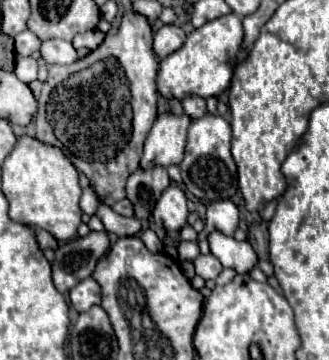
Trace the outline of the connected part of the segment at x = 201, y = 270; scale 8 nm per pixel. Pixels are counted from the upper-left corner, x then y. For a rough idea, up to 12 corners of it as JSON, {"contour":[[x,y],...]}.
{"contour":[[212,254],[194,260],[196,274],[204,280],[222,272],[222,264]]}

